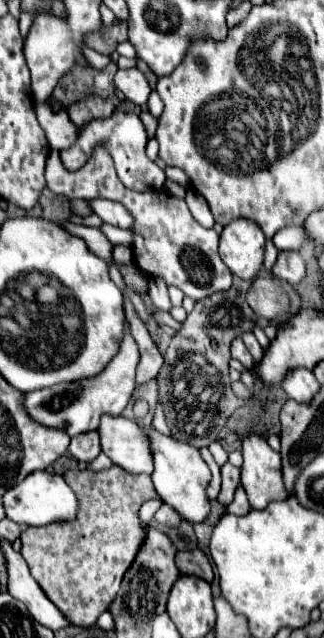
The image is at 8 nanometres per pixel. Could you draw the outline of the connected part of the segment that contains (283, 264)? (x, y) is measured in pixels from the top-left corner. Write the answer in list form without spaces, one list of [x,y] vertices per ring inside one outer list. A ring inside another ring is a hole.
[[[283,251],[279,253],[275,265],[273,265],[273,275],[277,279],[287,281],[289,285],[297,287],[301,279],[305,277],[305,263],[297,251]]]

